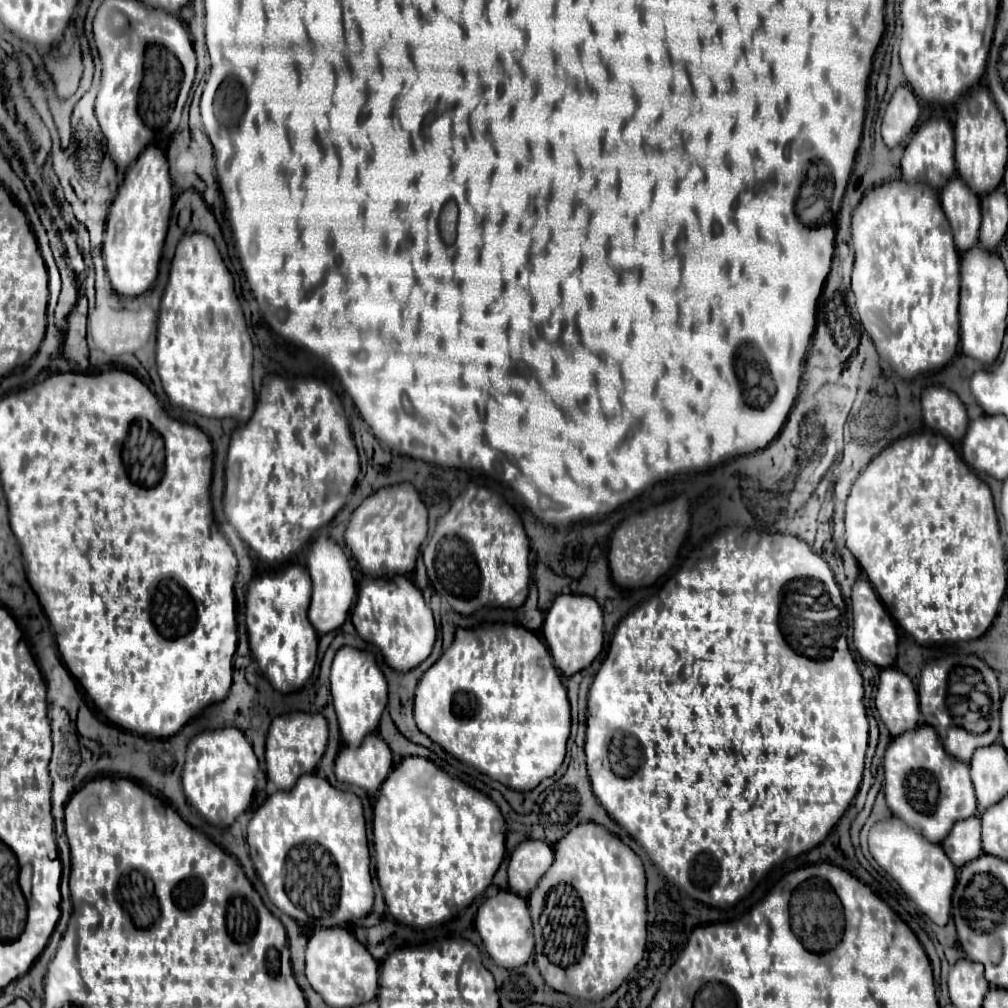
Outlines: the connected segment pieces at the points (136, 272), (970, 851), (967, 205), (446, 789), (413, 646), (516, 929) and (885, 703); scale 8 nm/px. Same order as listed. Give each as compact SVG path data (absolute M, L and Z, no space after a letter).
M149 145L137 161L127 169L117 199L111 205L103 239L105 271L111 287L121 297L137 297L145 293L159 273L159 259L169 227L169 213L173 207L173 187L169 179L169 165L164 151Z
M969 817L969 819L957 821L941 845L957 869L967 865L967 861L973 861L975 857L979 857L983 853L979 817Z
M953 177L941 191L941 205L949 219L959 253L975 247L981 221L979 197L971 193L959 177Z
M423 757L403 759L379 789L373 809L377 879L389 913L409 927L433 927L447 921L455 907L467 907L493 881L505 857L505 821L499 807L477 789L449 777Z
M407 577L363 583L359 587L359 597L353 607L351 621L359 637L367 643L373 643L383 653L389 667L397 673L407 673L421 665L431 655L437 639L433 613L421 591Z
M499 891L497 895L489 897L477 911L475 927L483 939L487 953L499 967L505 969L521 967L533 955L535 941L533 941L533 923L531 923L527 901L511 891Z
M883 669L879 677L875 707L891 737L899 737L921 725L919 701L911 679L897 669Z

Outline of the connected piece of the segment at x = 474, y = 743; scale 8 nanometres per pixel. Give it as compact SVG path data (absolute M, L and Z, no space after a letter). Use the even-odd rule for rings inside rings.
M503 623L485 625L485 627L479 627L479 629L471 629L471 631L469 629L457 629L457 635L455 635L455 641L451 643L451 647L443 653L443 657L439 657L439 661L433 667L429 667L423 673L423 677L417 685L417 691L415 691L415 709L413 711L415 711L415 723L417 723L419 731L425 733L433 743L441 745L449 755L453 755L461 763L477 769L479 773L489 775L491 779L503 783L505 787L509 787L513 791L531 791L543 779L555 775L555 771L563 763L565 743L567 743L567 737L569 737L569 731L571 731L571 713L569 713L567 691L561 683L561 675L553 667L553 661L551 661L551 655L547 651L547 647L537 639L535 633L531 633L523 627L517 627L517 625L503 625Z

